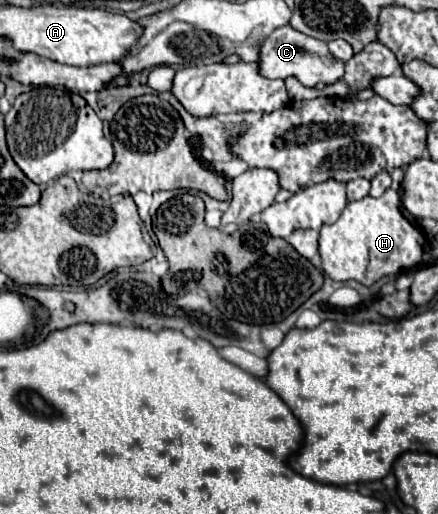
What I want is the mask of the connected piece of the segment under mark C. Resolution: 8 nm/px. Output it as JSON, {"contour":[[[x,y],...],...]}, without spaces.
{"contour":[[[284,25],[274,33],[270,33],[264,45],[260,47],[260,73],[268,79],[286,79],[294,75],[306,87],[316,87],[316,83],[334,85],[344,75],[344,61],[336,59],[328,51],[328,45],[324,41],[308,37],[292,29],[290,25]]]}

